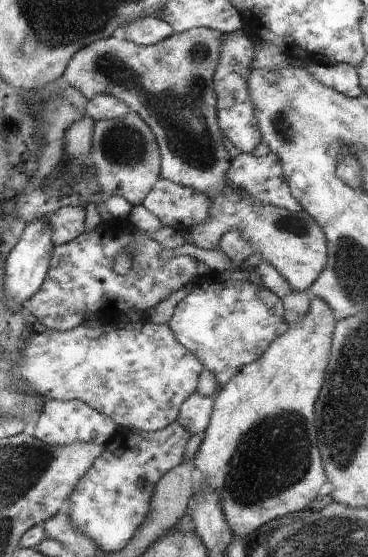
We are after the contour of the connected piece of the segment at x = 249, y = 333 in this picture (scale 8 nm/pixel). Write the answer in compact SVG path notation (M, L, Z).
M229 231L219 243L219 249L231 260L231 267L212 285L198 284L183 296L175 306L173 317L168 321L175 339L190 352L195 351L201 365L215 375L216 390L202 396L193 392L180 405L176 419L192 436L207 429L214 401L229 380L244 366L252 364L267 350L274 339L288 330L284 318L282 298L269 291L256 272L256 268L243 267L247 257L255 253L239 231Z

